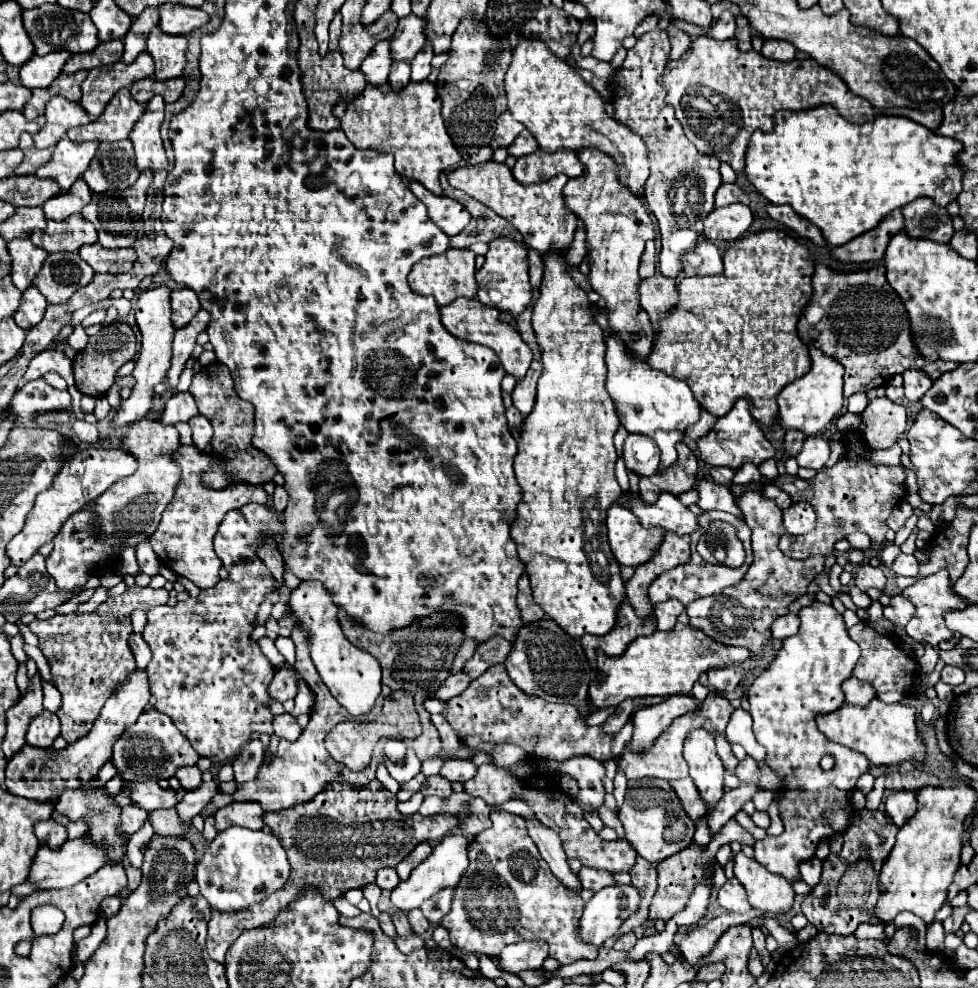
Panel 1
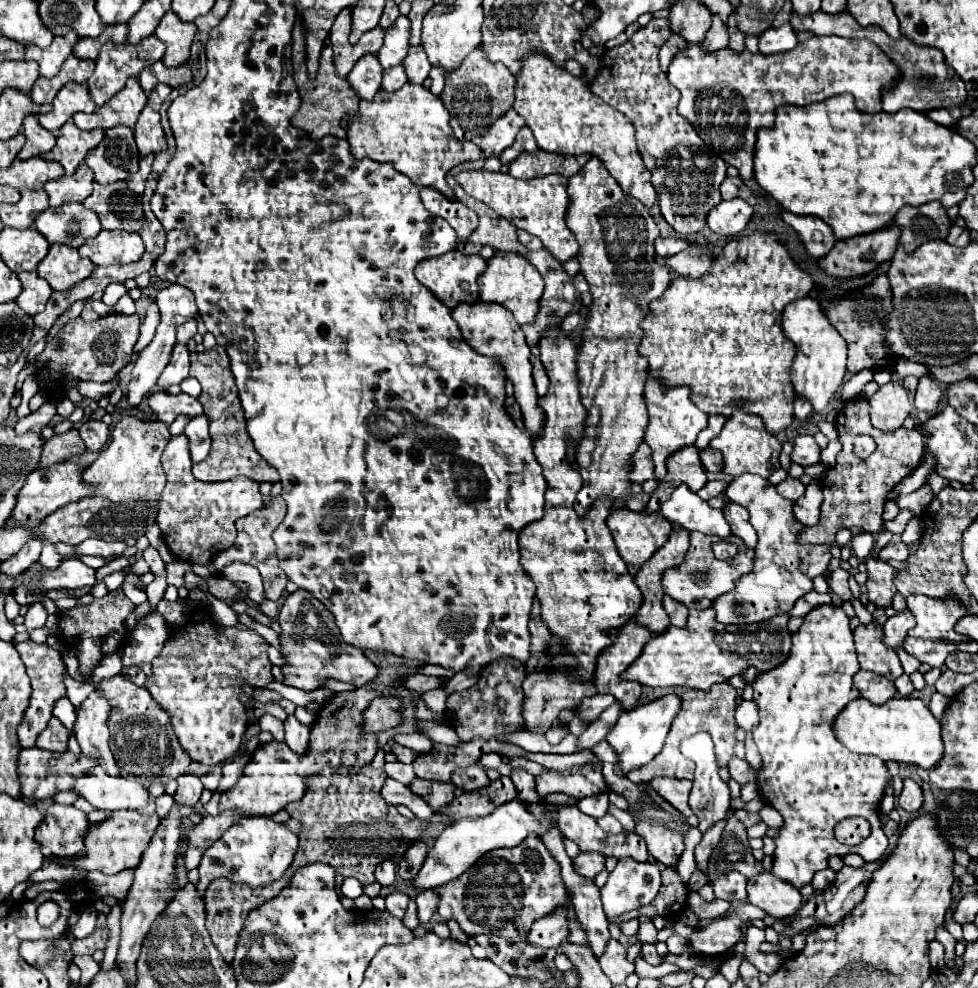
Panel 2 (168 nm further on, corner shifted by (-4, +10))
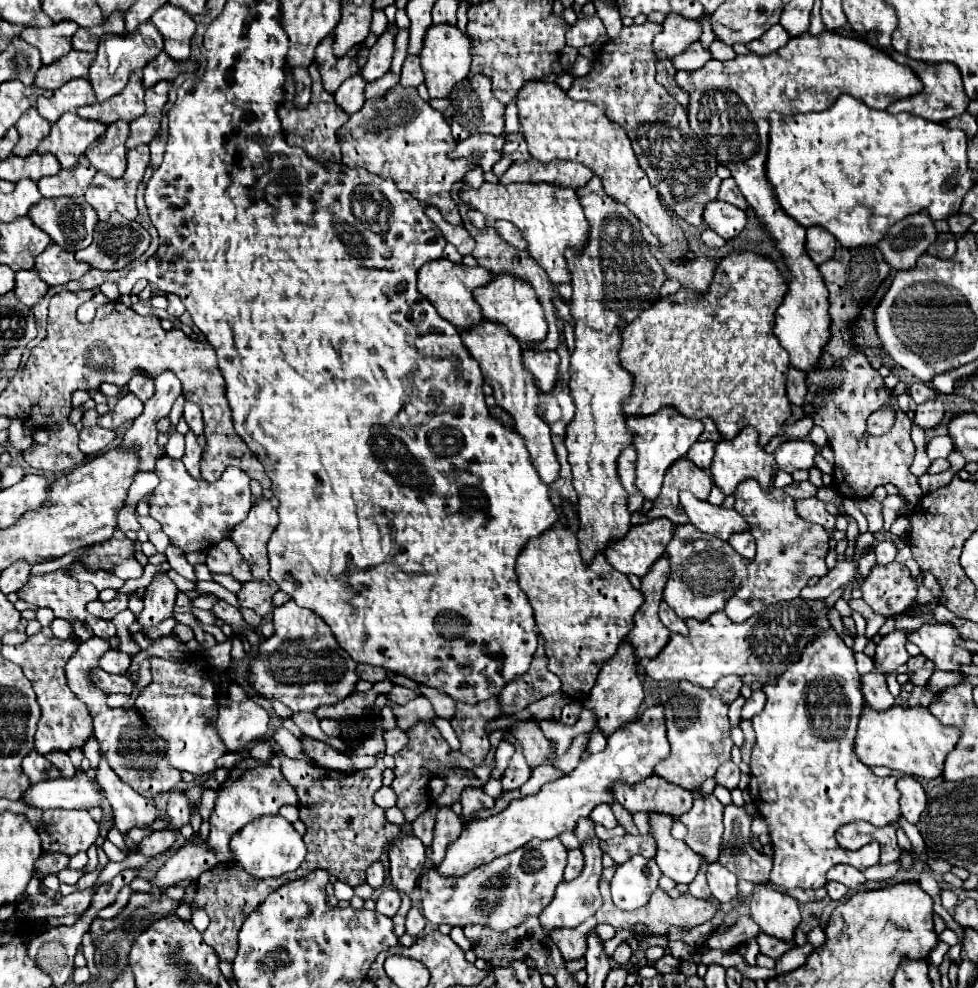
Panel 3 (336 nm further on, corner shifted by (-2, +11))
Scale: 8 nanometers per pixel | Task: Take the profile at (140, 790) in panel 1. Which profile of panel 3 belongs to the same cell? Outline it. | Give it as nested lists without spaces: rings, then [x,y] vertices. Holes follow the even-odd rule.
[[[86,773],[74,775],[72,781],[64,779],[48,779],[36,785],[30,785],[22,795],[22,801],[32,809],[48,811],[48,809],[92,809],[100,805],[104,791],[98,789]]]

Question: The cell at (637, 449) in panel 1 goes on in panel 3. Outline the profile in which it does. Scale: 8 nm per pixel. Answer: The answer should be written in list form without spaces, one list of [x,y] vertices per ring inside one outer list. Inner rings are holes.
[[[626,447],[622,449],[620,457],[618,457],[618,477],[620,477],[620,483],[622,487],[626,489],[628,495],[634,495],[636,493],[636,487],[632,485],[632,481],[636,479],[634,477],[634,469],[636,469],[636,451],[632,447]]]

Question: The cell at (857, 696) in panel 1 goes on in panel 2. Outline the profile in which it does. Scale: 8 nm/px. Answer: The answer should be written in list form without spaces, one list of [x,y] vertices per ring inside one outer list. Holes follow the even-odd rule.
[[[858,670],[854,674],[854,686],[860,690],[862,698],[868,698],[874,704],[882,704],[896,694],[896,688],[890,680],[866,670]]]

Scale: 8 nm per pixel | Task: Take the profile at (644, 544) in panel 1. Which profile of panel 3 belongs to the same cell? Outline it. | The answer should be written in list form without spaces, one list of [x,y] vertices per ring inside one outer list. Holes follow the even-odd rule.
[[[652,519],[640,525],[630,527],[624,541],[614,541],[604,551],[608,563],[624,573],[644,577],[650,567],[666,551],[668,541],[672,539],[674,523],[668,519]]]

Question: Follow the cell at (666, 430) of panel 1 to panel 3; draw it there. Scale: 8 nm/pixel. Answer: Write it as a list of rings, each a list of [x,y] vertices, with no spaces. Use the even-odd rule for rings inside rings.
[[[664,407],[660,409],[660,413],[654,413],[652,417],[628,417],[626,425],[628,425],[628,431],[634,435],[632,445],[638,453],[634,485],[644,495],[646,501],[654,501],[660,493],[664,473],[672,463],[676,463],[688,453],[688,449],[698,441],[700,433],[704,431],[704,425],[698,419],[682,417],[672,407]]]

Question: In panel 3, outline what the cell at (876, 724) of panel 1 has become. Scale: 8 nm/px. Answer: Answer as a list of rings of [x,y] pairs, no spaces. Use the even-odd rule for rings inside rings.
[[[864,707],[854,749],[864,765],[884,765],[910,777],[936,779],[944,773],[944,759],[958,739],[960,729],[942,725],[926,707],[890,707],[888,711]]]

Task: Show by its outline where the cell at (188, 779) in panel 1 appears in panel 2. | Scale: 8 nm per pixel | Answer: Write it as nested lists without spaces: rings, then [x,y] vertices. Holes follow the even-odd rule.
[[[184,774],[176,782],[178,782],[178,790],[174,794],[174,800],[182,802],[186,806],[194,806],[200,800],[200,792],[204,788],[202,782],[200,782],[200,778],[194,776],[194,774]]]

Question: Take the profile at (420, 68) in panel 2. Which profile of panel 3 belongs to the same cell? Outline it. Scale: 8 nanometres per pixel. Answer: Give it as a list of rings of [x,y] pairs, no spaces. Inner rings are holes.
[[[408,55],[404,65],[402,65],[400,85],[404,85],[404,87],[418,87],[420,83],[424,83],[424,73],[420,69],[420,59],[416,55]]]

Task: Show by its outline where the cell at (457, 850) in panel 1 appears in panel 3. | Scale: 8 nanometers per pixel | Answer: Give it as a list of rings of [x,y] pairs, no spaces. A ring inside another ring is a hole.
[[[654,705],[644,711],[642,719],[628,723],[624,729],[618,729],[612,737],[608,737],[608,745],[602,753],[580,759],[580,765],[572,773],[544,785],[536,795],[512,801],[512,805],[498,815],[468,823],[460,835],[460,841],[454,841],[448,847],[438,871],[444,875],[464,875],[478,865],[490,863],[492,859],[526,845],[534,837],[552,839],[564,831],[574,831],[578,819],[588,817],[596,805],[614,803],[614,783],[636,785],[652,777],[658,761],[668,755],[670,745],[664,729],[664,705]]]

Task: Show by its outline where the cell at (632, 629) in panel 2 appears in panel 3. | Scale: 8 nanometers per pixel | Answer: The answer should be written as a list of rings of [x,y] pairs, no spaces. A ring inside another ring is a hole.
[[[622,643],[616,655],[604,663],[600,677],[592,689],[592,693],[584,699],[584,705],[594,711],[596,715],[596,727],[602,731],[604,737],[610,737],[614,731],[624,727],[626,723],[632,723],[638,719],[638,709],[642,705],[644,693],[642,693],[642,681],[636,673],[636,663],[634,663],[634,653],[628,643]]]

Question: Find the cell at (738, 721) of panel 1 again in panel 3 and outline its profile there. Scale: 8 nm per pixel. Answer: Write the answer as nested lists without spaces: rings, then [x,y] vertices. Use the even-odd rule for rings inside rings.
[[[762,689],[754,691],[752,697],[746,701],[744,709],[742,709],[742,719],[752,719],[756,713],[760,713],[764,709],[764,703],[766,703],[766,695]]]

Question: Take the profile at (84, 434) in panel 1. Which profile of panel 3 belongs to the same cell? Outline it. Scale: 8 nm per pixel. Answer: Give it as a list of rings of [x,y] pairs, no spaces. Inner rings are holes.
[[[90,427],[90,429],[82,429],[80,431],[80,451],[86,453],[88,457],[102,453],[112,441],[116,439],[114,431],[102,429],[102,427]]]

